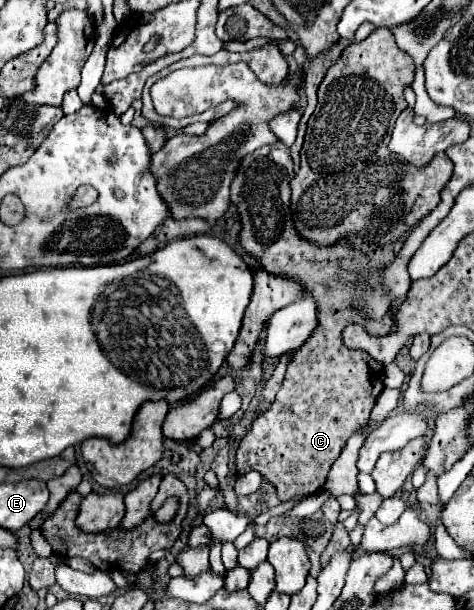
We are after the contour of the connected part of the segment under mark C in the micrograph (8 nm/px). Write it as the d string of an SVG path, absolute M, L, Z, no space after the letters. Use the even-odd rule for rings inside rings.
M275 143L245 157L231 185L231 203L239 209L243 223L239 237L243 251L255 257L269 273L301 281L307 287L305 297L313 297L319 303L319 325L315 333L293 353L273 405L253 421L253 427L235 453L237 475L241 477L251 469L259 471L275 485L281 501L311 497L323 489L333 461L341 455L347 439L369 421L371 409L383 391L383 369L365 351L349 349L343 343L343 327L360 322L367 333L385 336L393 326L391 309L387 309L381 321L373 321L365 320L365 313L355 307L361 295L372 290L365 273L381 273L391 265L395 259L393 249L383 247L366 255L351 249L347 241L331 247L317 247L315 243L301 239L291 221L291 179L293 161L289 149L283 143ZM343 265L347 271L357 273L355 281L339 279Z

